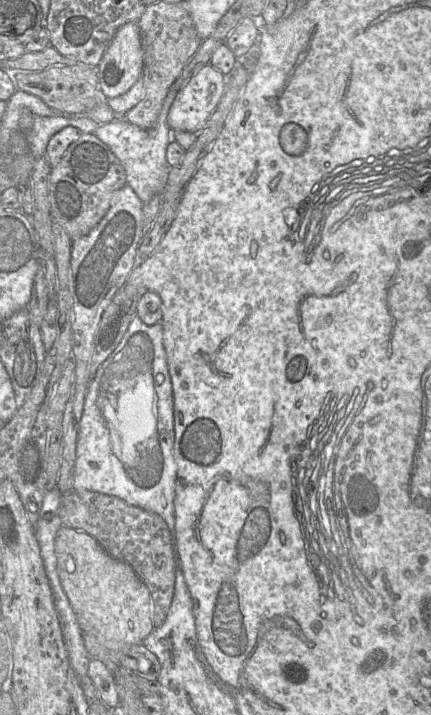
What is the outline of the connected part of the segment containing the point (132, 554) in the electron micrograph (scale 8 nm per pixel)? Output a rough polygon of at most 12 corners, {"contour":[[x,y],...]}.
{"contour":[[89,490],[61,496],[64,526],[128,563],[163,624],[175,586],[173,537],[157,514]]}

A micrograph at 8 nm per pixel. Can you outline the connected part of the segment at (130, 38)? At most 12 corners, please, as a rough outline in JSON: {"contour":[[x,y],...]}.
{"contour":[[137,22],[122,25],[97,66],[107,98],[141,77]]}

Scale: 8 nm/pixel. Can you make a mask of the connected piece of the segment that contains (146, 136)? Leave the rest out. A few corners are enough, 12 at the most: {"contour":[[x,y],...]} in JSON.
{"contour":[[171,86],[156,126],[118,117],[94,133],[119,159],[144,204],[162,194],[172,140]]}

